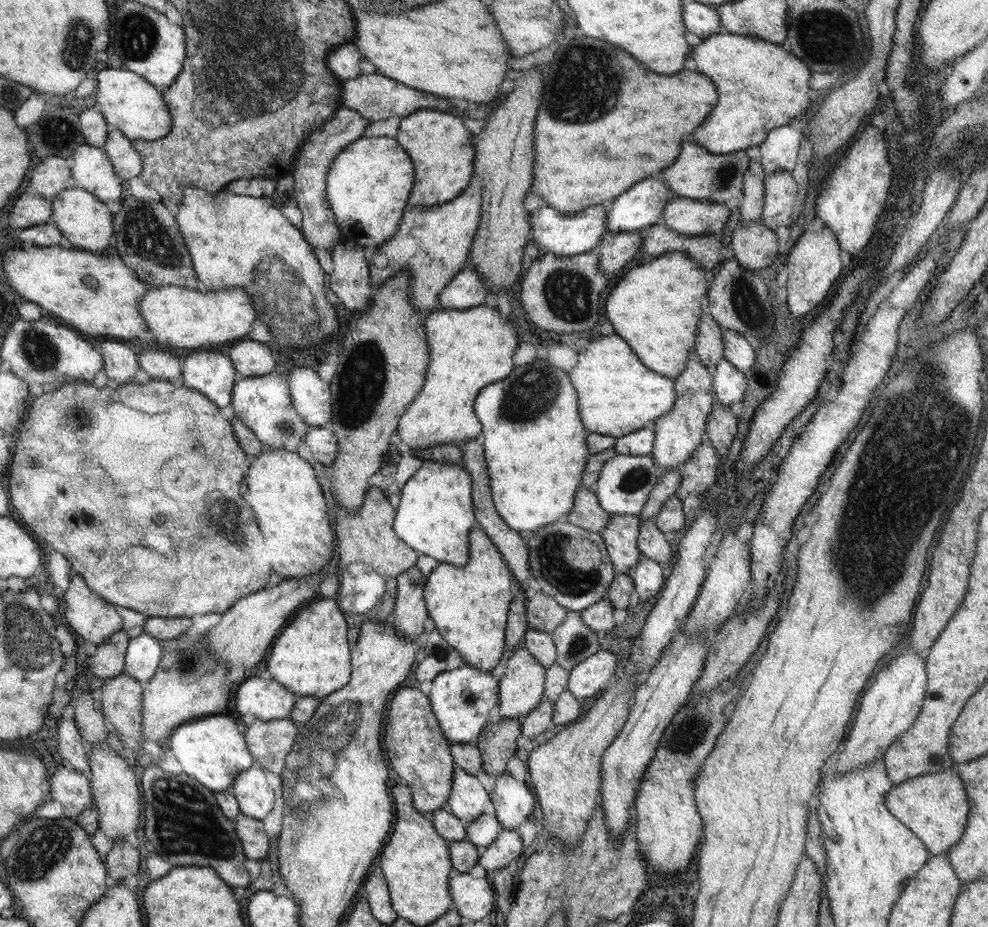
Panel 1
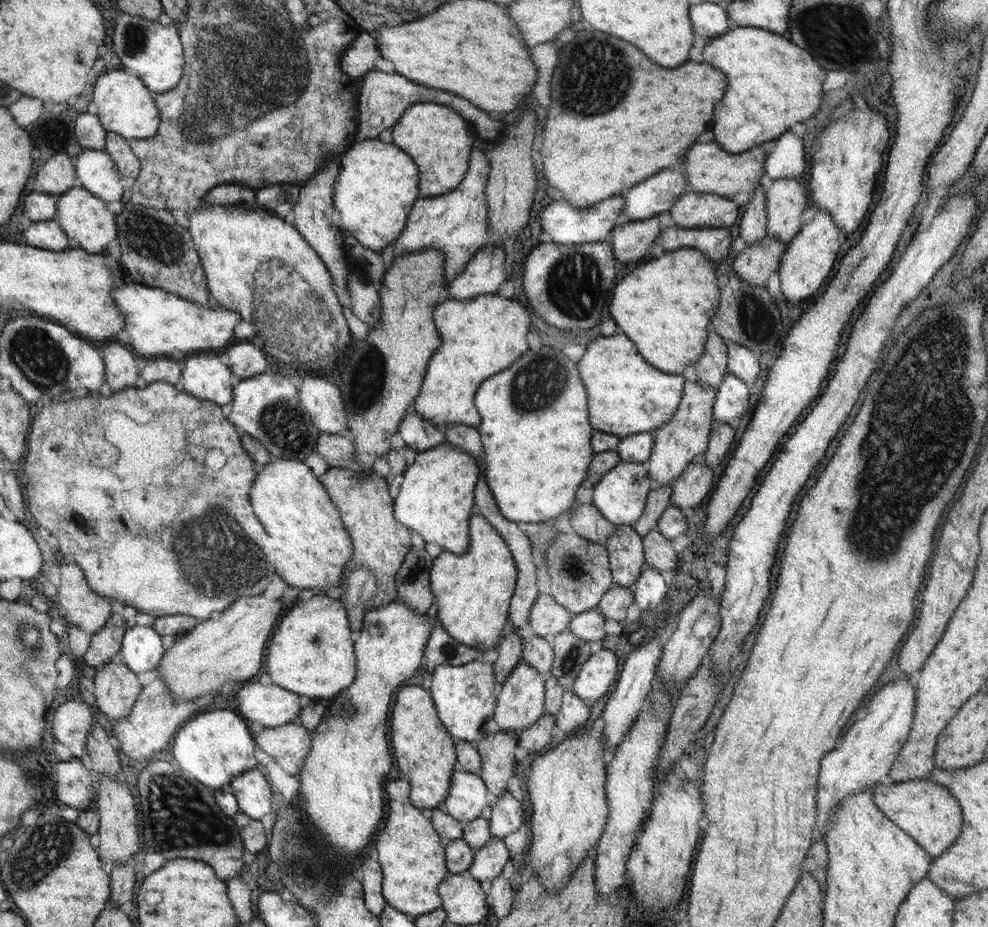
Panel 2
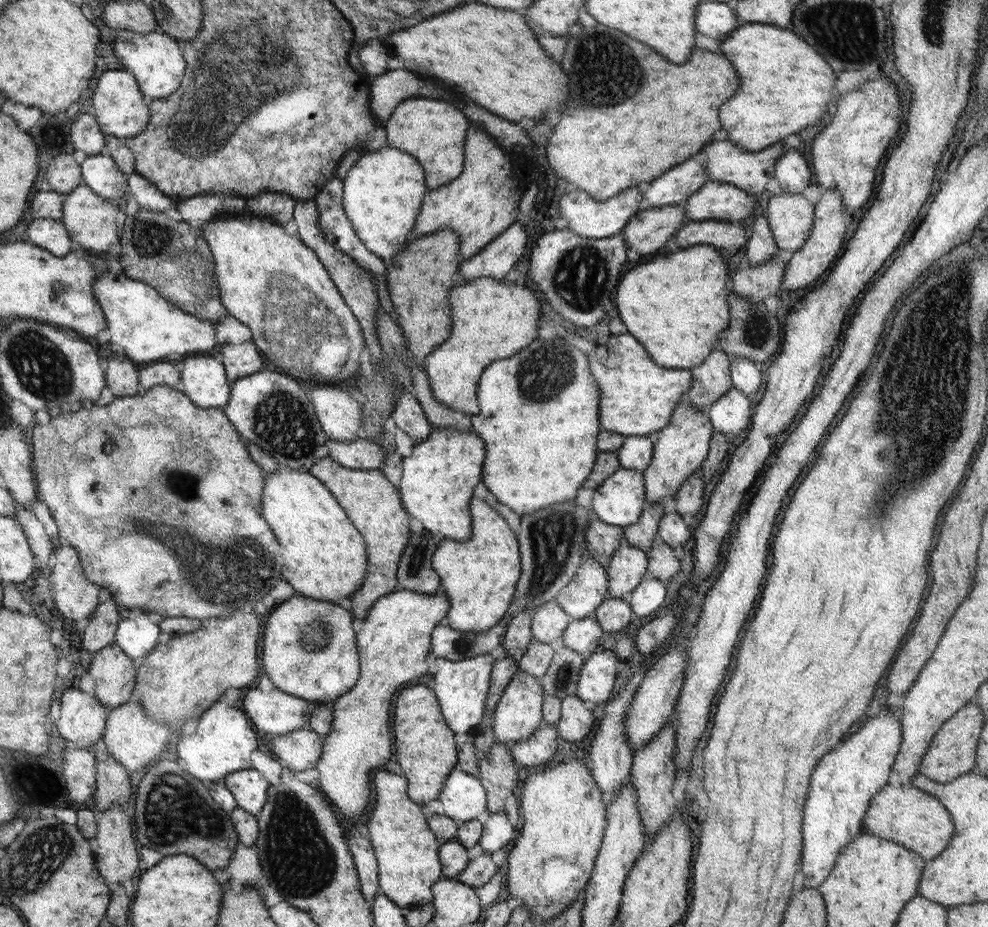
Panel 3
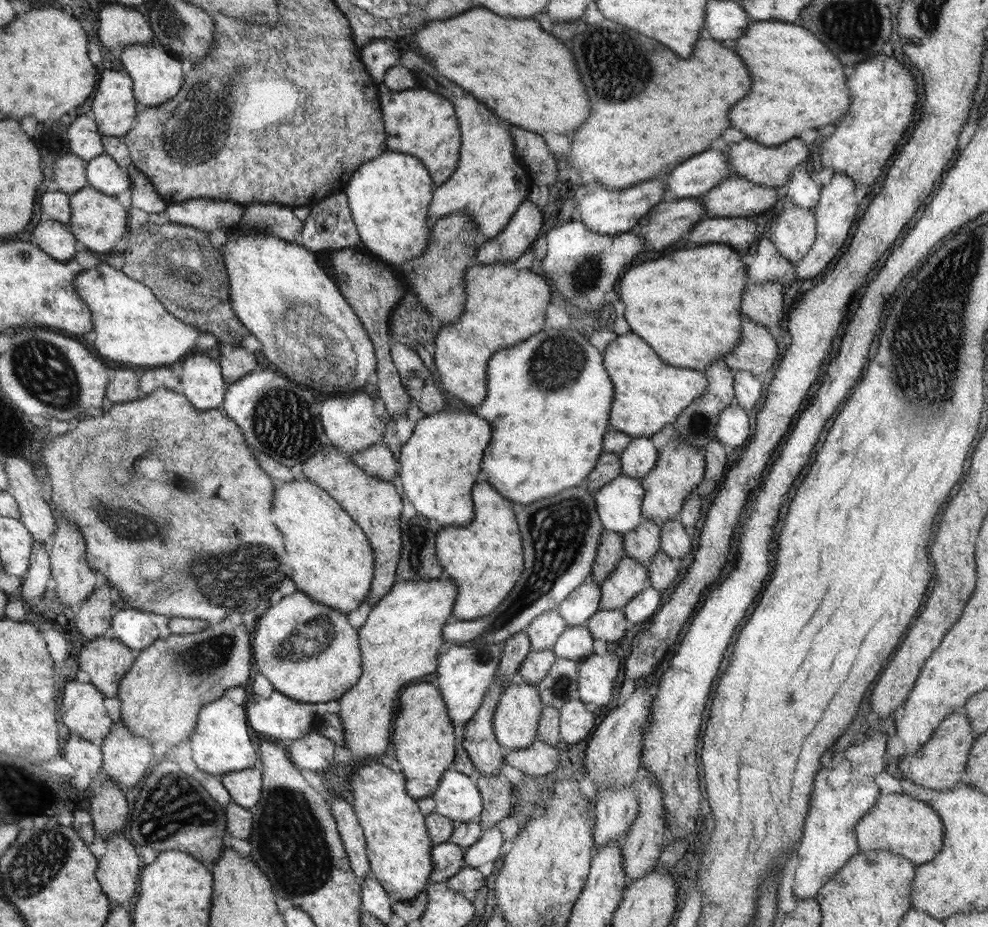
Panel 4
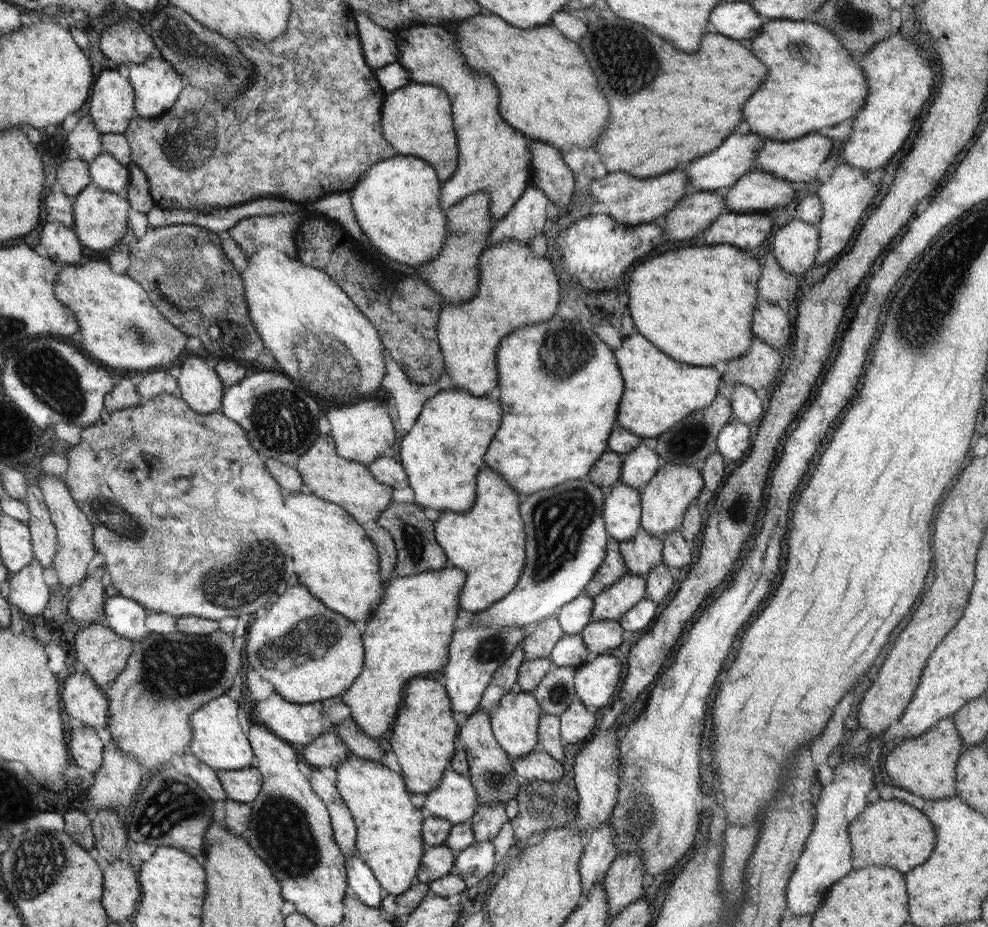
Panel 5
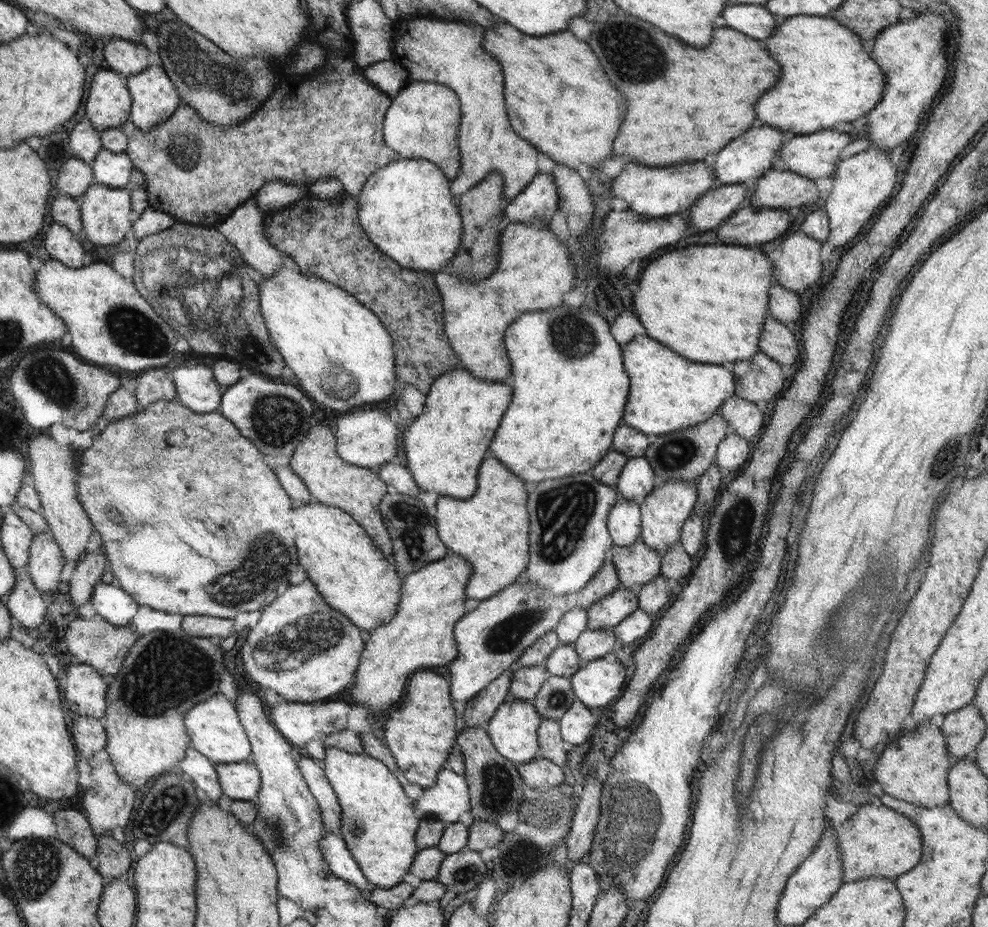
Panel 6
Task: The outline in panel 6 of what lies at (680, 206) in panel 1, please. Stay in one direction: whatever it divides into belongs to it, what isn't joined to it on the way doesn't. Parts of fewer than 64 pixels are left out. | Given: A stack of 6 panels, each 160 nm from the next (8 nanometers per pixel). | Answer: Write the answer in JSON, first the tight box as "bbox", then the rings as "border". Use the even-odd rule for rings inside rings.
{"bbox":[749,167,820,211],"border":[[[780,167],[767,170],[751,184],[749,204],[756,208],[774,207],[796,211],[798,207],[810,206],[820,198],[815,181]]]}

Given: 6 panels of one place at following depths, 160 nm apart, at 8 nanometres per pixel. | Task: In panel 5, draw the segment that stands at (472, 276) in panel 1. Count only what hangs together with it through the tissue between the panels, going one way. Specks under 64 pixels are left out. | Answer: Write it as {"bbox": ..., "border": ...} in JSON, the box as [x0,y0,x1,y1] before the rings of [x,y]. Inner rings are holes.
{"bbox":[490,183,550,245],"border":[[[534,183],[528,185],[506,216],[494,222],[490,245],[506,239],[530,243],[543,231],[546,220],[550,218],[546,215],[548,204],[550,200],[540,187]]]}

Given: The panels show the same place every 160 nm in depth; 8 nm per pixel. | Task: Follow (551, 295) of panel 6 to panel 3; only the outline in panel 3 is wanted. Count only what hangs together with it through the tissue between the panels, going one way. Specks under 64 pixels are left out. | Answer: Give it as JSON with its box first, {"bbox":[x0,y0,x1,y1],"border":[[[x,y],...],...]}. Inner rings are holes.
{"bbox":[423,277,540,416],"border":[[[478,277],[464,284],[453,286],[449,292],[451,306],[450,336],[438,345],[424,358],[423,367],[430,379],[434,396],[446,406],[461,410],[470,416],[479,413],[477,399],[478,383],[482,372],[495,360],[514,356],[518,350],[526,348],[538,336],[538,321],[540,319],[540,302],[536,292],[528,287],[518,286],[506,279],[496,280],[490,277]]]}

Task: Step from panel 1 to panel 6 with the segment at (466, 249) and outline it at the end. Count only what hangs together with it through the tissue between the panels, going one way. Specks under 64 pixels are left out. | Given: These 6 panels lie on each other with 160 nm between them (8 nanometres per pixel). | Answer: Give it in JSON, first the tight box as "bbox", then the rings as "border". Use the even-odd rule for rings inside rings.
{"bbox":[394,16,541,201],"border":[[[432,16],[414,17],[406,20],[408,30],[398,30],[396,46],[394,46],[394,60],[401,64],[412,81],[438,82],[452,88],[460,102],[462,102],[462,120],[458,130],[460,140],[460,174],[450,184],[454,196],[465,193],[475,184],[482,182],[490,173],[500,173],[505,180],[505,200],[509,201],[526,188],[527,184],[541,171],[538,169],[538,150],[533,144],[524,140],[510,126],[506,104],[504,104],[504,76],[502,66],[484,50],[484,28],[474,24],[471,20],[458,18],[456,21],[436,19]]]}

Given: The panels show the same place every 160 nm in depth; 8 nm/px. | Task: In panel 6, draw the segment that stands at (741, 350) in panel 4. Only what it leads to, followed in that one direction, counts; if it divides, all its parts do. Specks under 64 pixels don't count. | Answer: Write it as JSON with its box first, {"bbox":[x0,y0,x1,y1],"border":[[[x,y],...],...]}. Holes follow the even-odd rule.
{"bbox":[732,350,786,404],"border":[[[760,350],[750,360],[734,364],[732,372],[737,384],[735,395],[754,404],[772,400],[786,384],[782,366]]]}

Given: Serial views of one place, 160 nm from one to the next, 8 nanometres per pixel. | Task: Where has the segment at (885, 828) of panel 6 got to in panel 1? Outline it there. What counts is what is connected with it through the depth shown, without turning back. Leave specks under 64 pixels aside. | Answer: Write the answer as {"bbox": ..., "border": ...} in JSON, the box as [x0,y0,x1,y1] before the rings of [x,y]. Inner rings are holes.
{"bbox":[885,768,970,855],"border":[[[953,768],[894,785],[886,793],[885,805],[921,840],[931,855],[947,853],[950,847],[959,842],[965,831],[970,808],[965,785]]]}

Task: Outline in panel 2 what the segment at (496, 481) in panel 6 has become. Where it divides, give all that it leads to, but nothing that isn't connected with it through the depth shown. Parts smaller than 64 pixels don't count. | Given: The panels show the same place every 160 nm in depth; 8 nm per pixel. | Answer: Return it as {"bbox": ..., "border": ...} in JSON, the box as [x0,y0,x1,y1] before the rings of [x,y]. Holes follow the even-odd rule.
{"bbox":[430,509,517,652],"border":[[[476,509],[469,518],[469,535],[470,544],[466,553],[459,555],[443,550],[433,560],[430,568],[430,588],[434,594],[434,603],[437,602],[438,605],[438,624],[441,624],[456,642],[485,652],[496,648],[496,642],[507,624],[509,606],[517,582],[517,572],[514,557],[506,541],[491,521]]]}

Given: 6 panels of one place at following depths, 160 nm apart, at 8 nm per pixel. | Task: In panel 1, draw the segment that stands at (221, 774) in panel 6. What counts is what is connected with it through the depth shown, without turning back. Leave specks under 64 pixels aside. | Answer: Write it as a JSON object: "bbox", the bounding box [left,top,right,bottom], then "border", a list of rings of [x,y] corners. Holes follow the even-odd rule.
{"bbox":[230,766,274,821],"border":[[[260,766],[249,768],[237,776],[230,788],[236,797],[242,814],[262,821],[274,804],[274,789],[266,782],[266,771]]]}

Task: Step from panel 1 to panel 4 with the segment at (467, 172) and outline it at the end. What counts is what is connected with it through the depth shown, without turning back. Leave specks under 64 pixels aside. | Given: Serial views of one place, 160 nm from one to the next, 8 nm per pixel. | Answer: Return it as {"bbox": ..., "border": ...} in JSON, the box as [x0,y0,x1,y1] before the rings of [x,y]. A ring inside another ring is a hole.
{"bbox":[377,82,461,186],"border":[[[383,82],[377,85],[382,121],[388,134],[388,151],[416,156],[429,170],[436,186],[444,184],[454,174],[459,162],[461,136],[454,106],[444,96],[424,88],[392,92]]]}

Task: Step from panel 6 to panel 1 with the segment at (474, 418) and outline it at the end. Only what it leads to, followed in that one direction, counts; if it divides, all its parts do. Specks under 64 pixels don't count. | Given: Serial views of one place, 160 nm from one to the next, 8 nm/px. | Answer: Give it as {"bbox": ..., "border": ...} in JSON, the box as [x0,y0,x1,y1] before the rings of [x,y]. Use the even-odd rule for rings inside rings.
{"bbox":[393,461,477,565],"border":[[[423,461],[422,466],[401,486],[401,499],[393,529],[416,552],[434,556],[440,563],[465,565],[469,559],[470,529],[477,524],[471,495],[471,474],[454,463]]]}

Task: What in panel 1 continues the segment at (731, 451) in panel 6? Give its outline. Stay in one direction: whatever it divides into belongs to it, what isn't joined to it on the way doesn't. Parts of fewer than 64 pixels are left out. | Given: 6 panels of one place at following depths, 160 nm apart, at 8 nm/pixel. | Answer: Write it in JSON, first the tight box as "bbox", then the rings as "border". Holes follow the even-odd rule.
{"bbox":[713,360,746,407],"border":[[[728,360],[718,362],[713,373],[713,391],[717,402],[722,406],[735,407],[741,403],[746,392],[746,376],[740,372]]]}

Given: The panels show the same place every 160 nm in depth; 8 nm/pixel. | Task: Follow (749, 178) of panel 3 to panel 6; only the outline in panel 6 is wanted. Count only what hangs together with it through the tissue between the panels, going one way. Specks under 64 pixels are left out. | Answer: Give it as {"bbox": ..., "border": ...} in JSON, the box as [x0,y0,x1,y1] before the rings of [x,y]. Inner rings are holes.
{"bbox":[777,129,856,181],"border":[[[835,129],[821,130],[806,135],[790,135],[780,146],[777,167],[797,172],[800,176],[805,176],[813,181],[818,178],[832,177],[837,163],[840,161],[840,154],[855,138],[856,136],[852,134],[836,131]]]}

